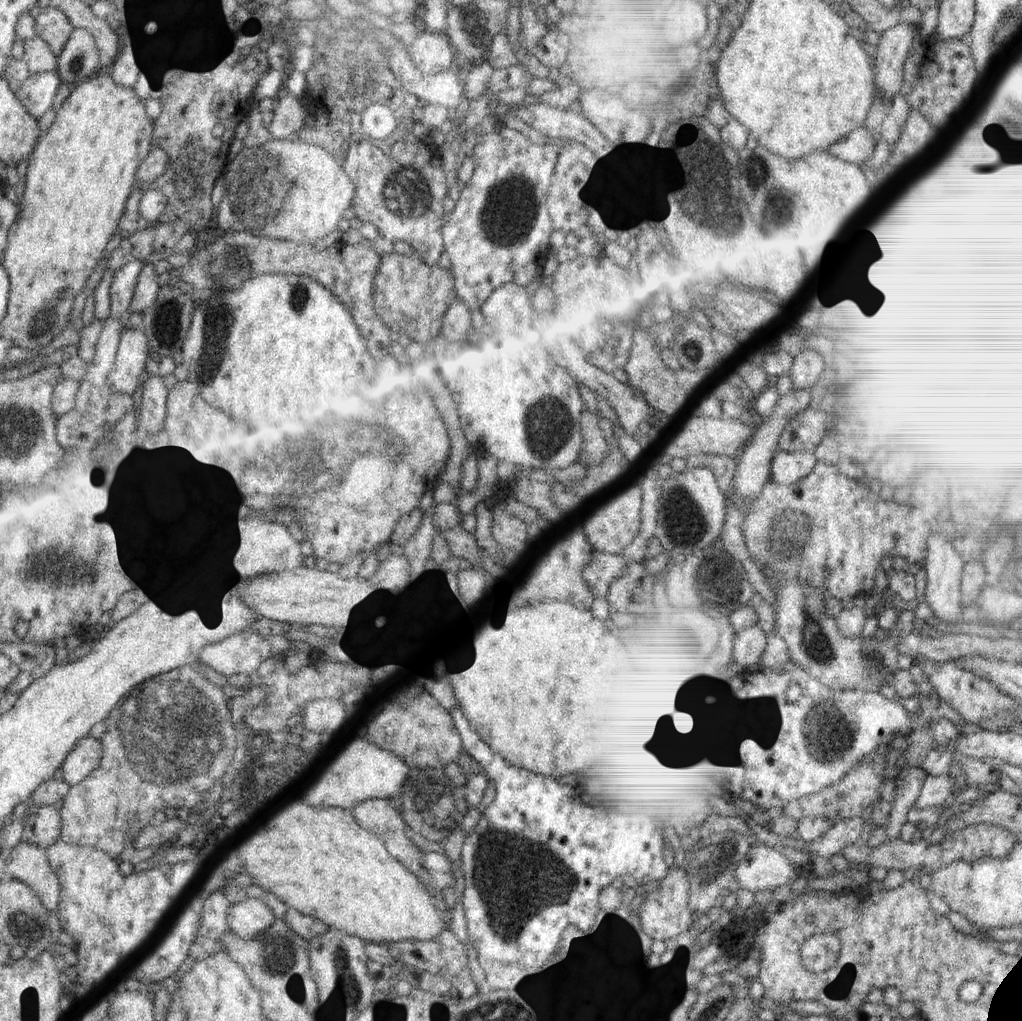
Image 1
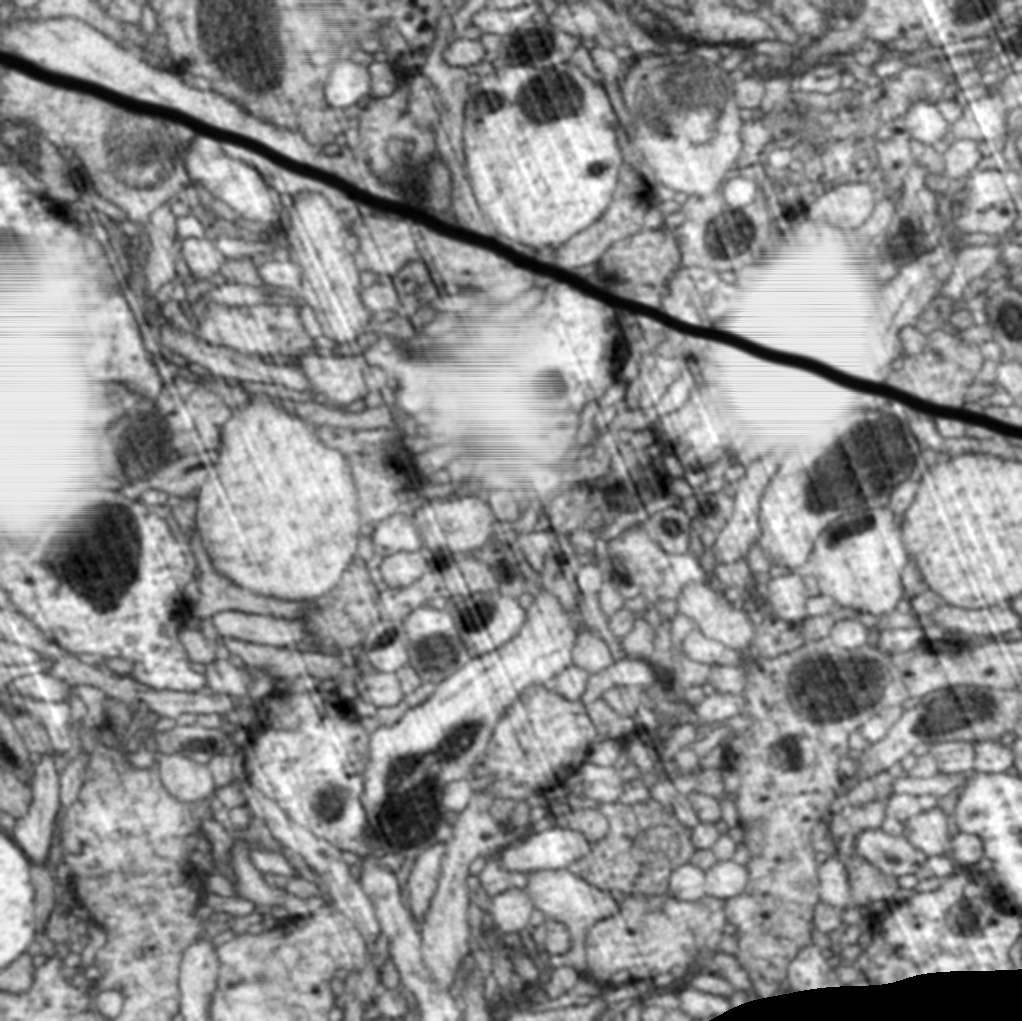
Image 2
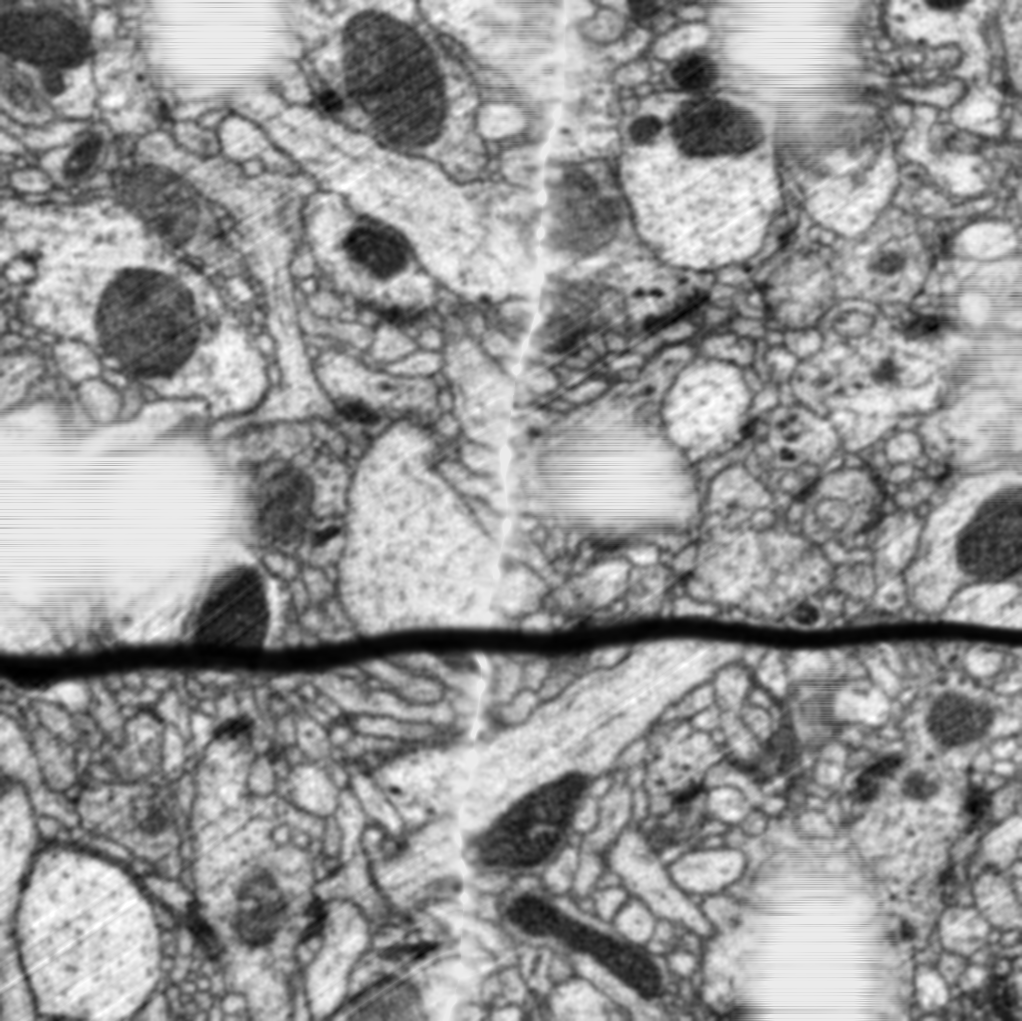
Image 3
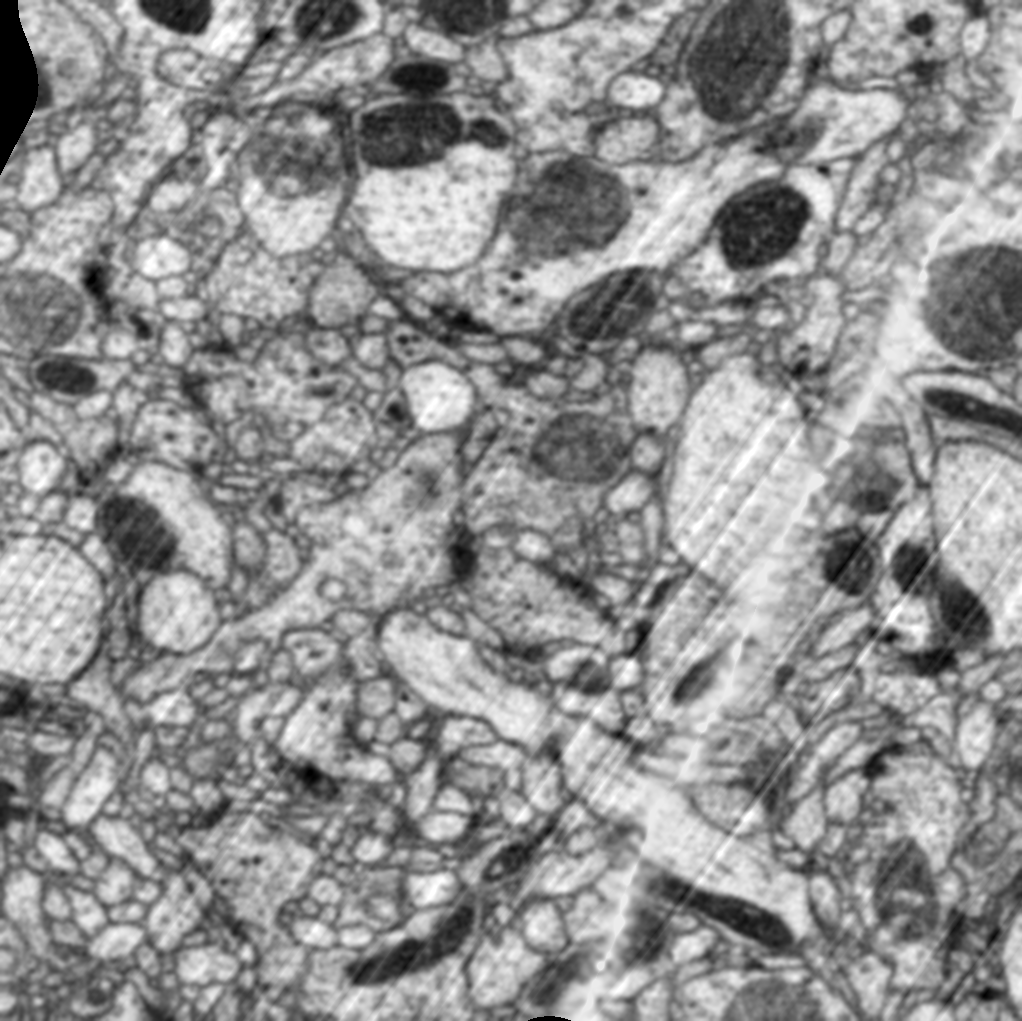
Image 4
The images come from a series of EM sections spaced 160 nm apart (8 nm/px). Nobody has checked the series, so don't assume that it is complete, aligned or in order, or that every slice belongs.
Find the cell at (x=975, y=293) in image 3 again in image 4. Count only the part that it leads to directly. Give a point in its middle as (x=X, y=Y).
(x=174, y=348)

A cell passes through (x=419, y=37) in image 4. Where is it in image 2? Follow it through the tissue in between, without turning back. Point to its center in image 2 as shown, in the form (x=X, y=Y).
(x=492, y=21)

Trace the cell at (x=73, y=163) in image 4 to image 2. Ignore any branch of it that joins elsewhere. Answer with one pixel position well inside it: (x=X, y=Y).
(x=926, y=124)

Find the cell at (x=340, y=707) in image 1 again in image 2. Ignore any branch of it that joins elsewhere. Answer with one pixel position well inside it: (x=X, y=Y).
(x=206, y=263)

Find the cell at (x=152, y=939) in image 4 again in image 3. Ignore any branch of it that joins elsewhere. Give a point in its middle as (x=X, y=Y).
(x=994, y=900)

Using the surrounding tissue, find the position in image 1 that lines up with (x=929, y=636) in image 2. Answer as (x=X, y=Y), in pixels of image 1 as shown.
(x=888, y=159)

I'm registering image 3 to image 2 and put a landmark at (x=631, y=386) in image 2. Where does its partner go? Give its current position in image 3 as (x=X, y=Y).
(x=768, y=450)

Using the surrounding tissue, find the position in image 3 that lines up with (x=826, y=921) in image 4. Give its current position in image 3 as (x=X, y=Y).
(x=333, y=909)

